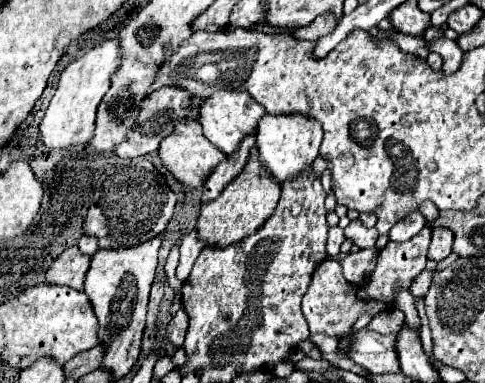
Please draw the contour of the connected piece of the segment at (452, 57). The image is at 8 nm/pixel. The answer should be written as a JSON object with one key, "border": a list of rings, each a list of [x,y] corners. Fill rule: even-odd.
{"border":[[[434,39],[434,41],[430,41],[430,47],[428,49],[442,56],[442,71],[444,74],[451,75],[459,69],[463,52],[458,47],[456,41],[450,39]]]}

